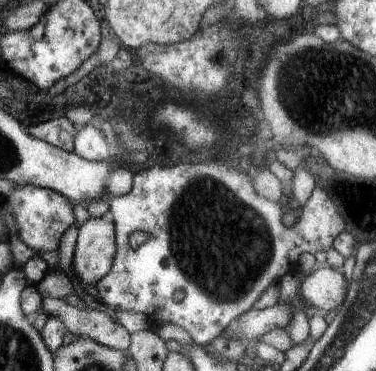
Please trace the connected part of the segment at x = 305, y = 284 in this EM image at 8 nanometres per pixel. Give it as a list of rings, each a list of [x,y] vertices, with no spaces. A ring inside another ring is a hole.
[[[313,268],[300,281],[297,297],[314,307],[317,312],[326,313],[337,309],[345,299],[347,283],[340,270],[331,268]]]

